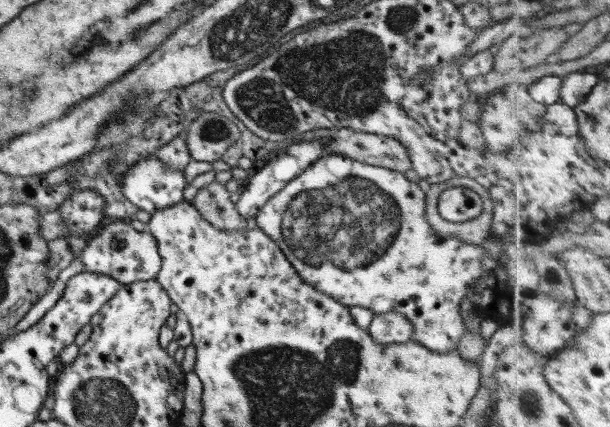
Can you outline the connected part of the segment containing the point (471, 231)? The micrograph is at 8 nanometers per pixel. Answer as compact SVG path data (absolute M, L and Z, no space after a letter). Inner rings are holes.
M454 177L444 182L430 184L430 189L425 194L425 203L424 215L428 219L428 226L434 232L438 232L442 236L452 236L452 238L456 238L466 244L470 243L470 245L472 243L482 243L488 237L488 229L492 225L491 219L494 207L492 202L490 202L488 192L482 188L482 185L476 184L474 180L466 177ZM454 187L468 188L480 198L480 202L482 202L481 211L476 217L468 221L461 221L461 223L450 223L438 215L437 202L440 193Z

